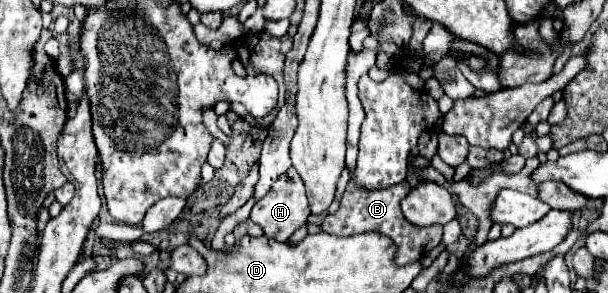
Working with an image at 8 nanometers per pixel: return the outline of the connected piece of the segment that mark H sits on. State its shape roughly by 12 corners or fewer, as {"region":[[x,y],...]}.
{"region":[[289,167],[251,211],[267,237],[307,223],[305,185]]}

